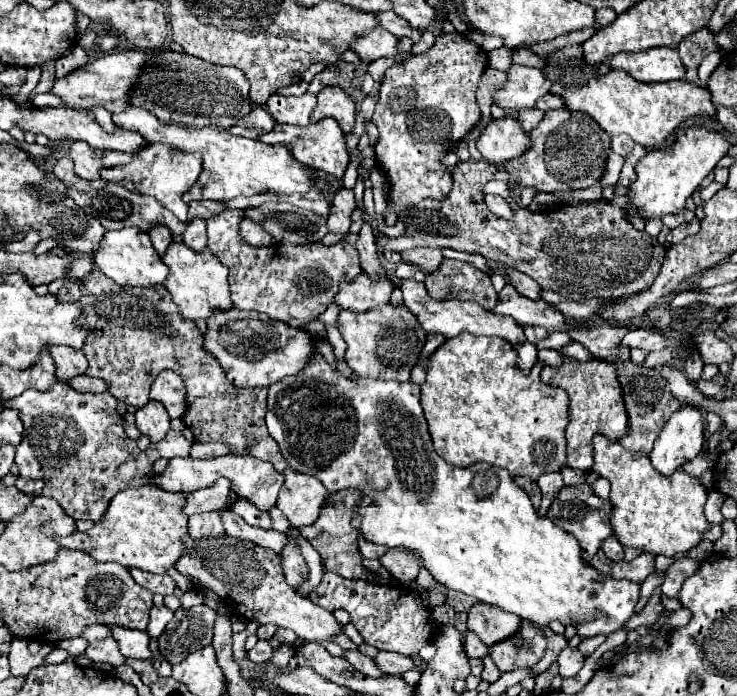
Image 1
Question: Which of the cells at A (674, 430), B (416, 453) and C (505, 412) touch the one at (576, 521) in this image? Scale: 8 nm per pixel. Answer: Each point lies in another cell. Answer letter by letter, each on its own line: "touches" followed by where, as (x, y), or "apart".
A: apart
B: touches (570, 535)
C: apart

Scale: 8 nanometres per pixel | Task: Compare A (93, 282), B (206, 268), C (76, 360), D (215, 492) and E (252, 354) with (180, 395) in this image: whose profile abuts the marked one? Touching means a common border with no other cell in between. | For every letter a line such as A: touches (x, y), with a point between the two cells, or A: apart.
A: touches (180, 377)
B: apart
C: apart
D: apart
E: apart

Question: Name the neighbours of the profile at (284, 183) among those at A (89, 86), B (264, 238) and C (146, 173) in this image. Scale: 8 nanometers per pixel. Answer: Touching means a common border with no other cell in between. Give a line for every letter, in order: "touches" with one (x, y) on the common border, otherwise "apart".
A: touches (121, 111)
B: apart
C: touches (187, 152)

